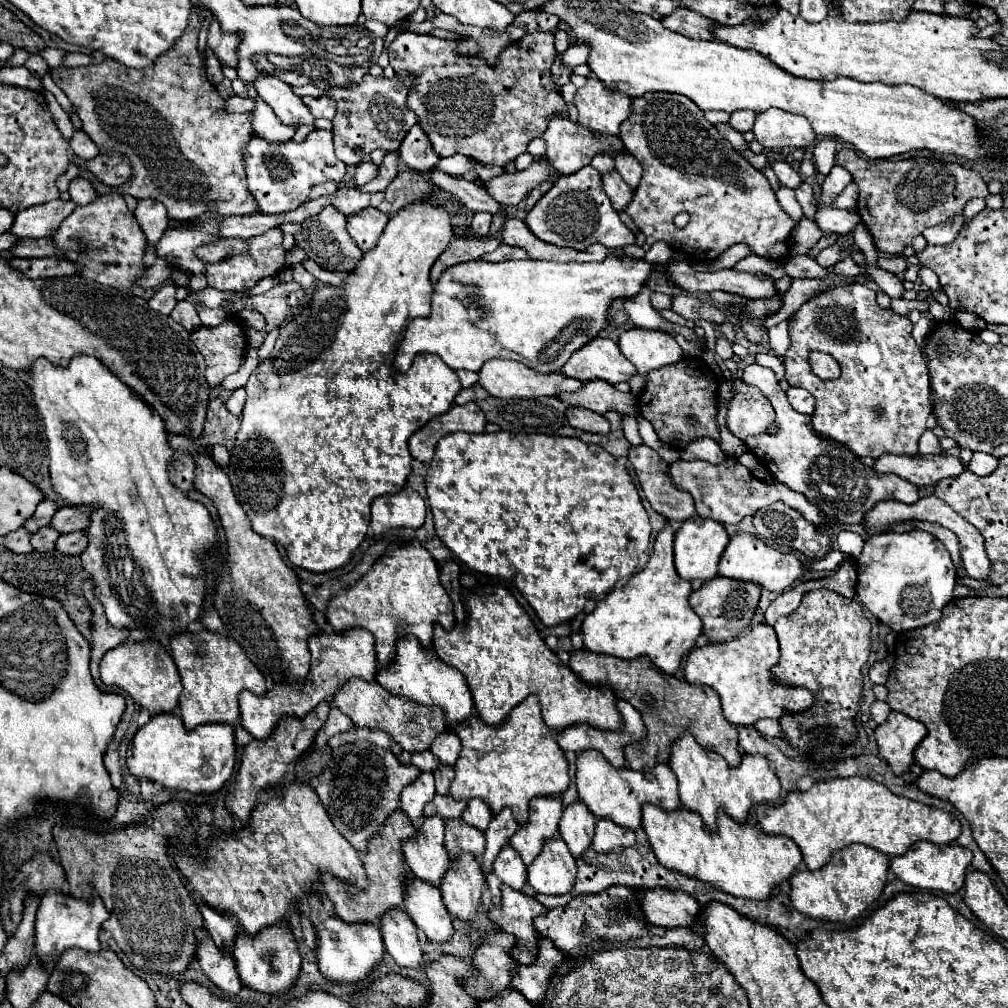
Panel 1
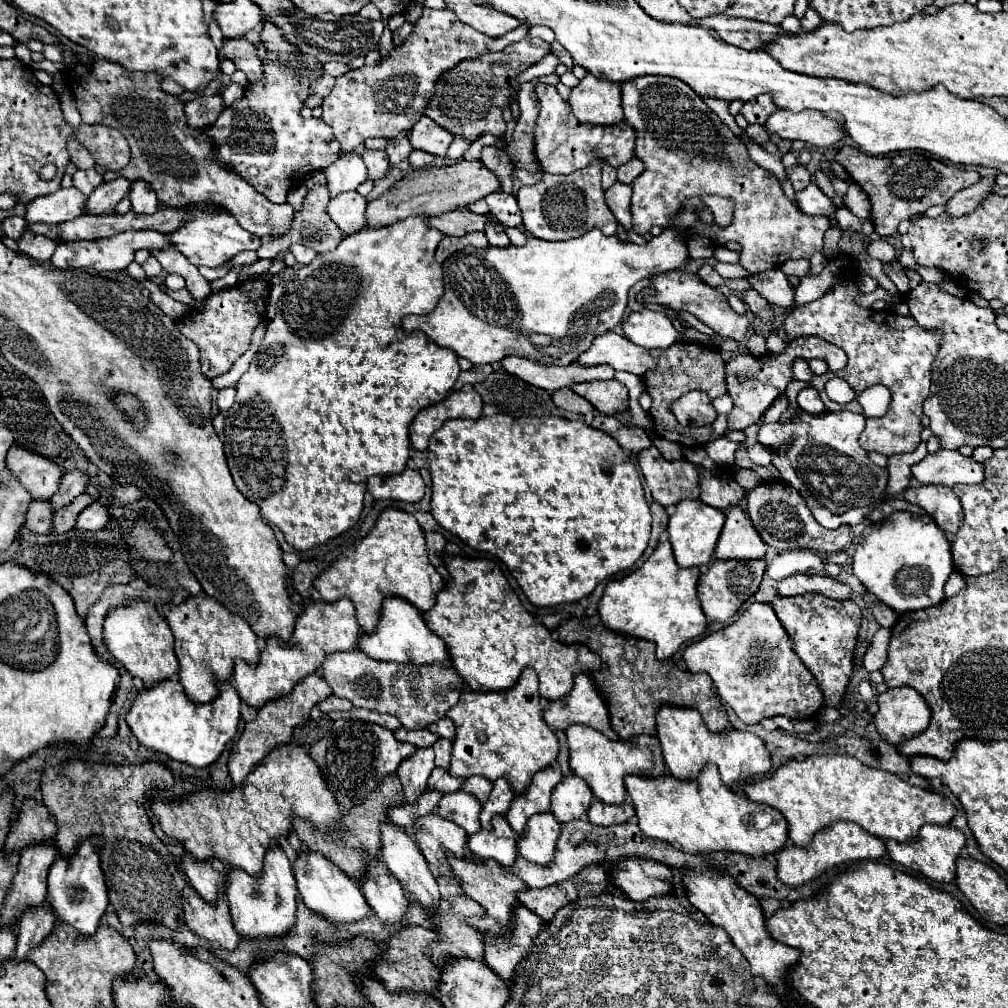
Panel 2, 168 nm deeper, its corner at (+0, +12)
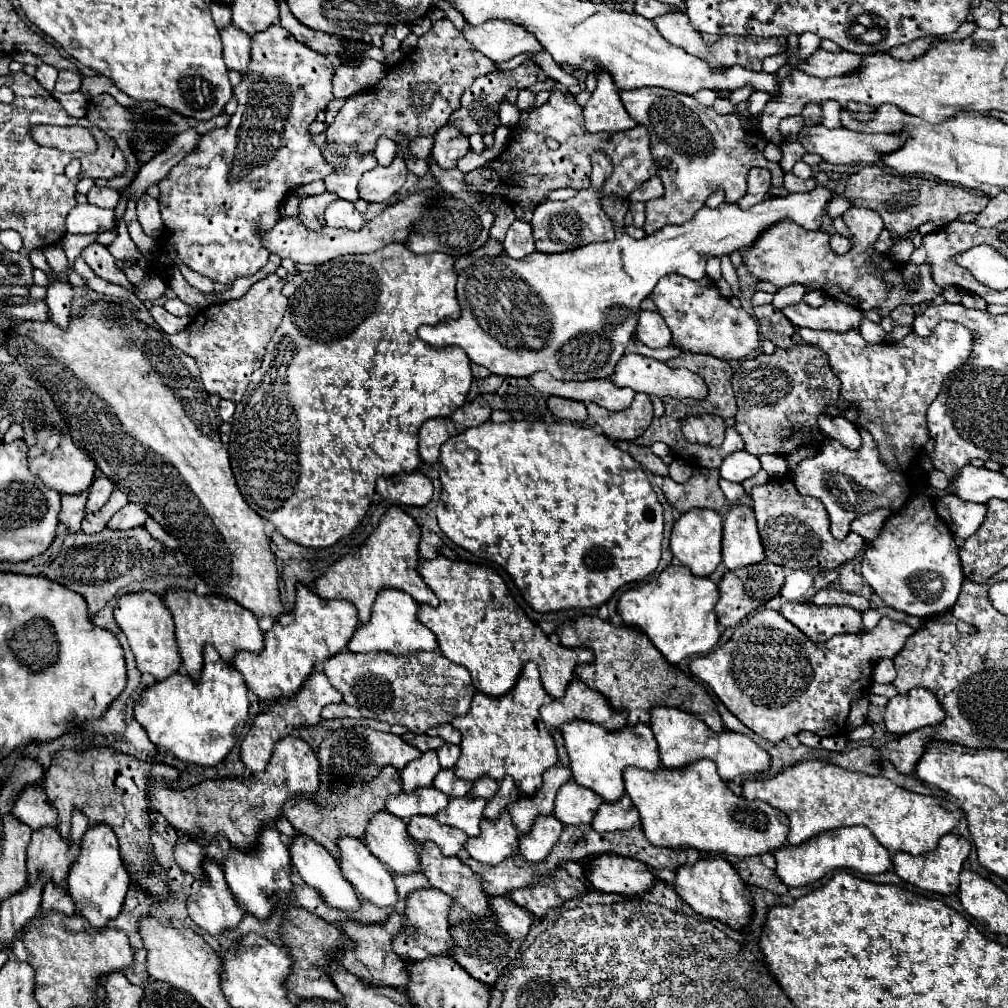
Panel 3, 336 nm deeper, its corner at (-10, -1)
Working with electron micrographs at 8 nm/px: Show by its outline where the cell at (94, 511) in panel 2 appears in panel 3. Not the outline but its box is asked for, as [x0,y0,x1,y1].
[107,504,149,530]

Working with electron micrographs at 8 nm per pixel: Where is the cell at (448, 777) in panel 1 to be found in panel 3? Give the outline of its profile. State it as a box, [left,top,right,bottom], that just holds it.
[437,742,459,768]

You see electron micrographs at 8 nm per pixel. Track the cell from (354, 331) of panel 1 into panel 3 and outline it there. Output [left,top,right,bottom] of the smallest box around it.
[227,242,471,548]

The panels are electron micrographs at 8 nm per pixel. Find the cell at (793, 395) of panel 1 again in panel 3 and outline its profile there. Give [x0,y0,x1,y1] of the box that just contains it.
[819,416,861,450]

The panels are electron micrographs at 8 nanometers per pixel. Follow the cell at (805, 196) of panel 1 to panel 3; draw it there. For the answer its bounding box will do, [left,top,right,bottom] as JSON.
[783,172,817,192]

